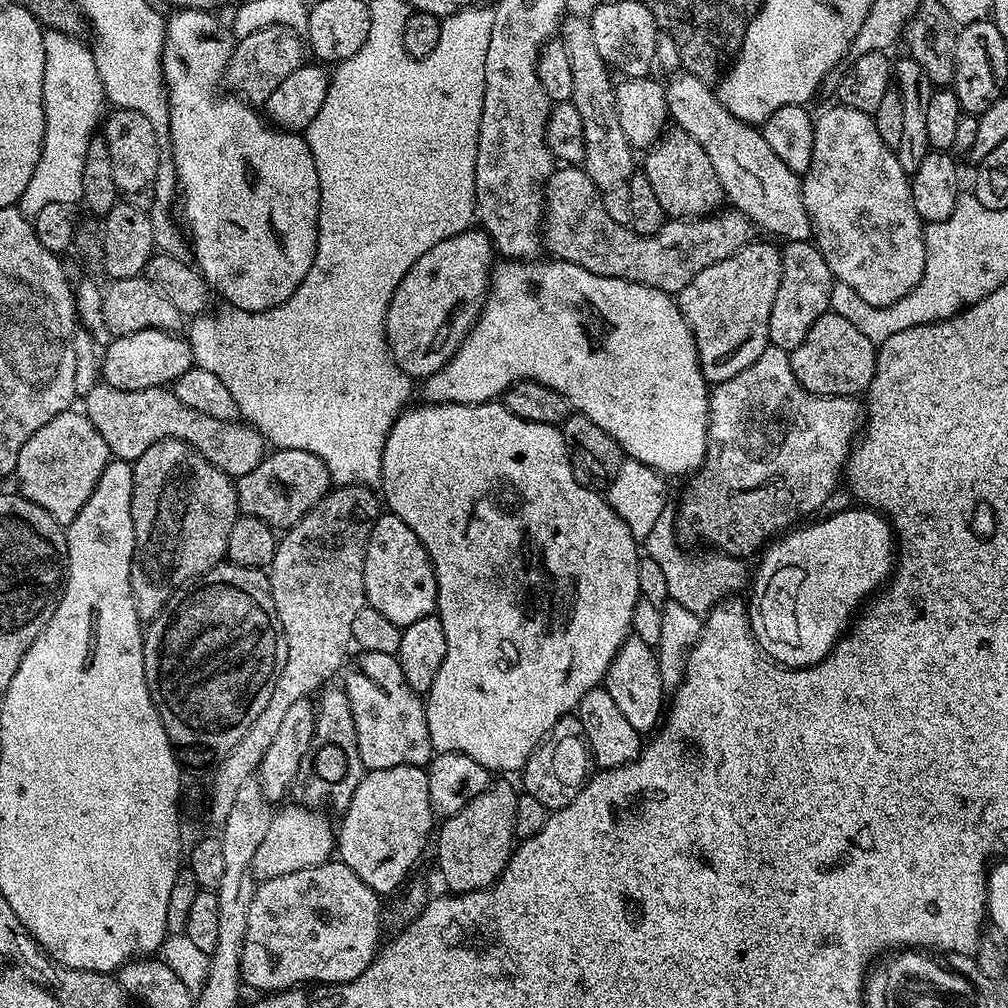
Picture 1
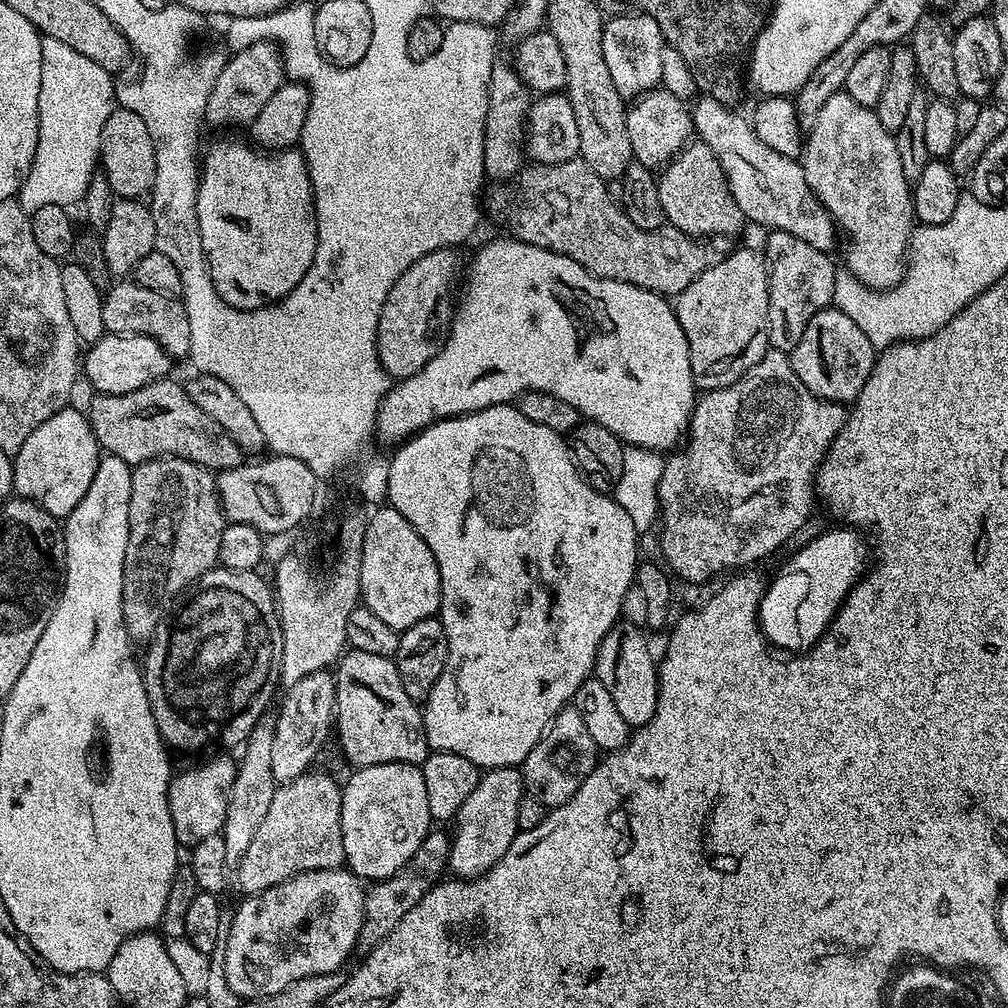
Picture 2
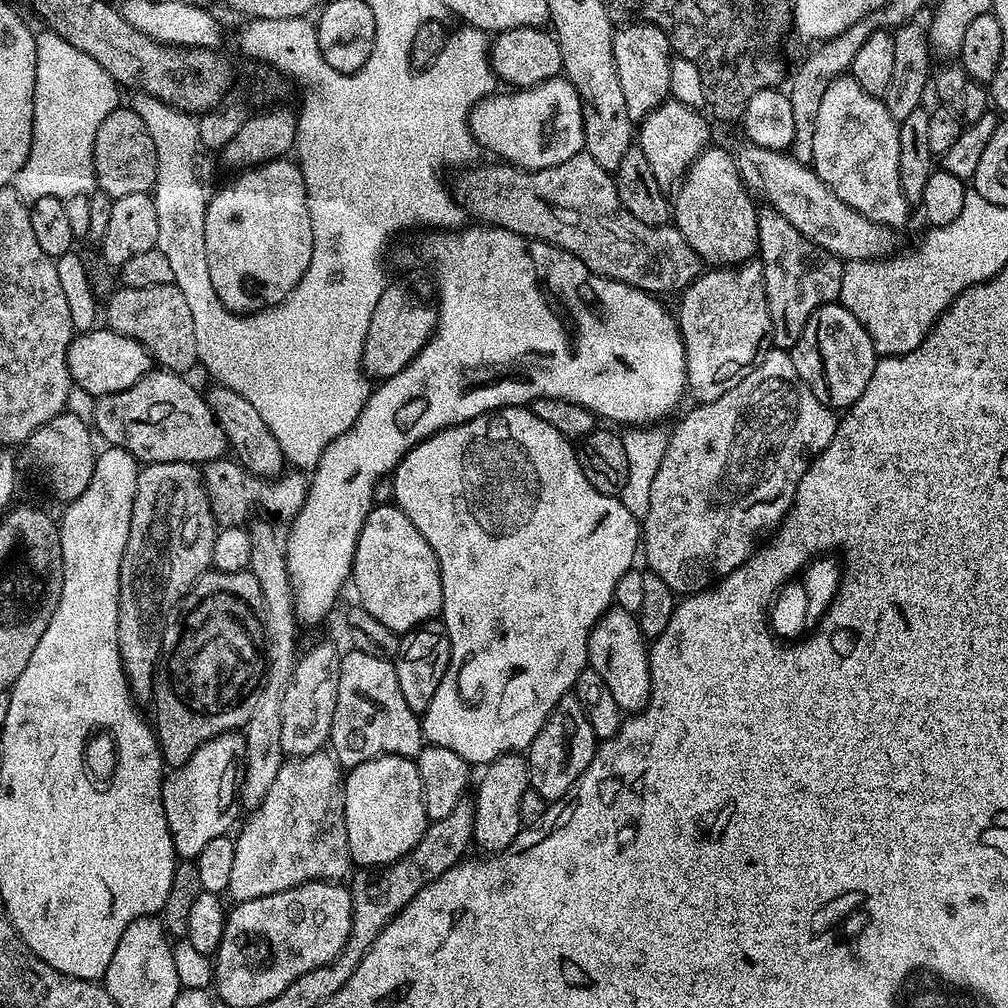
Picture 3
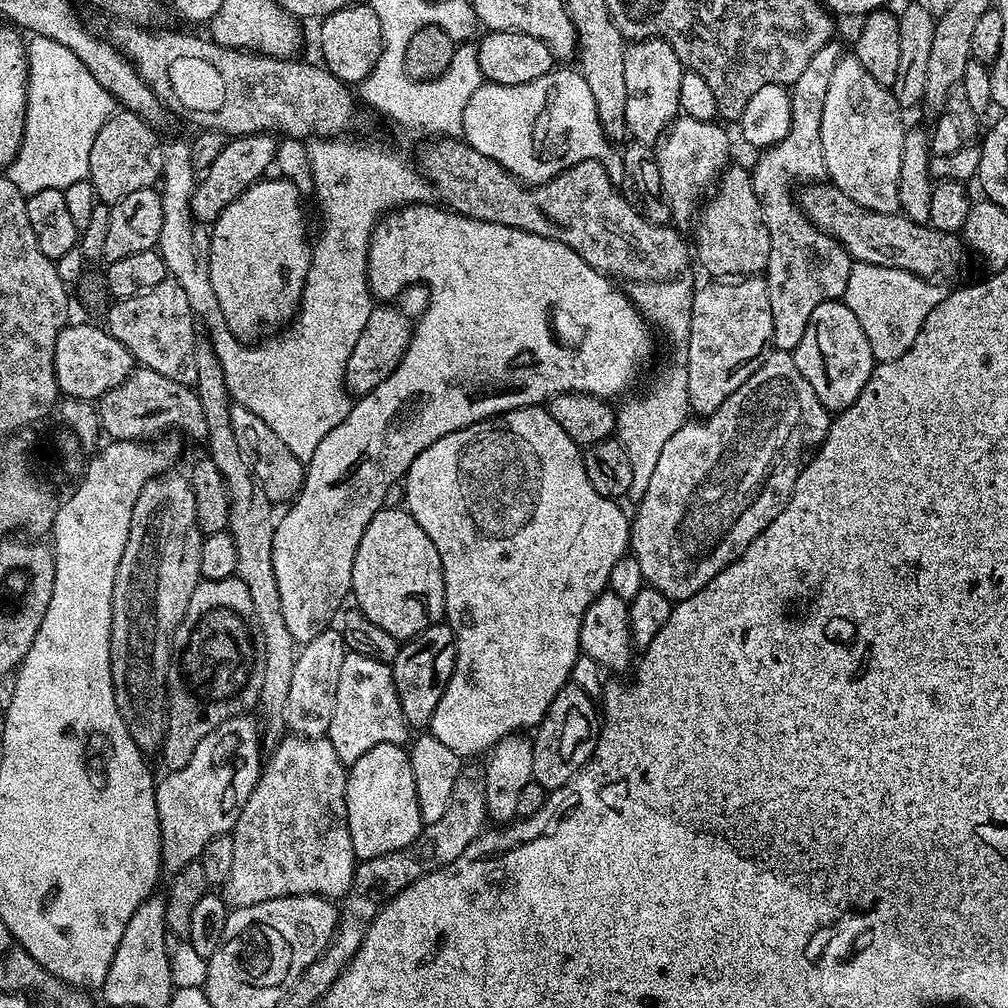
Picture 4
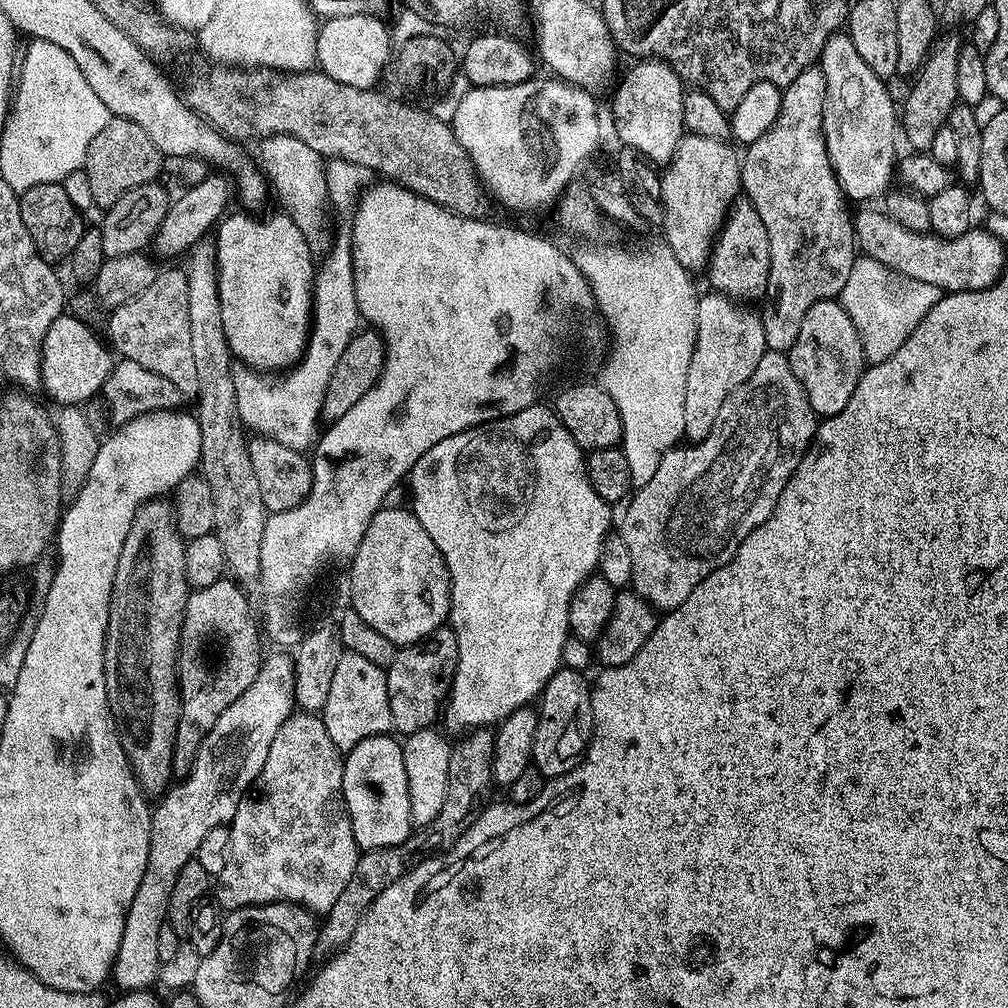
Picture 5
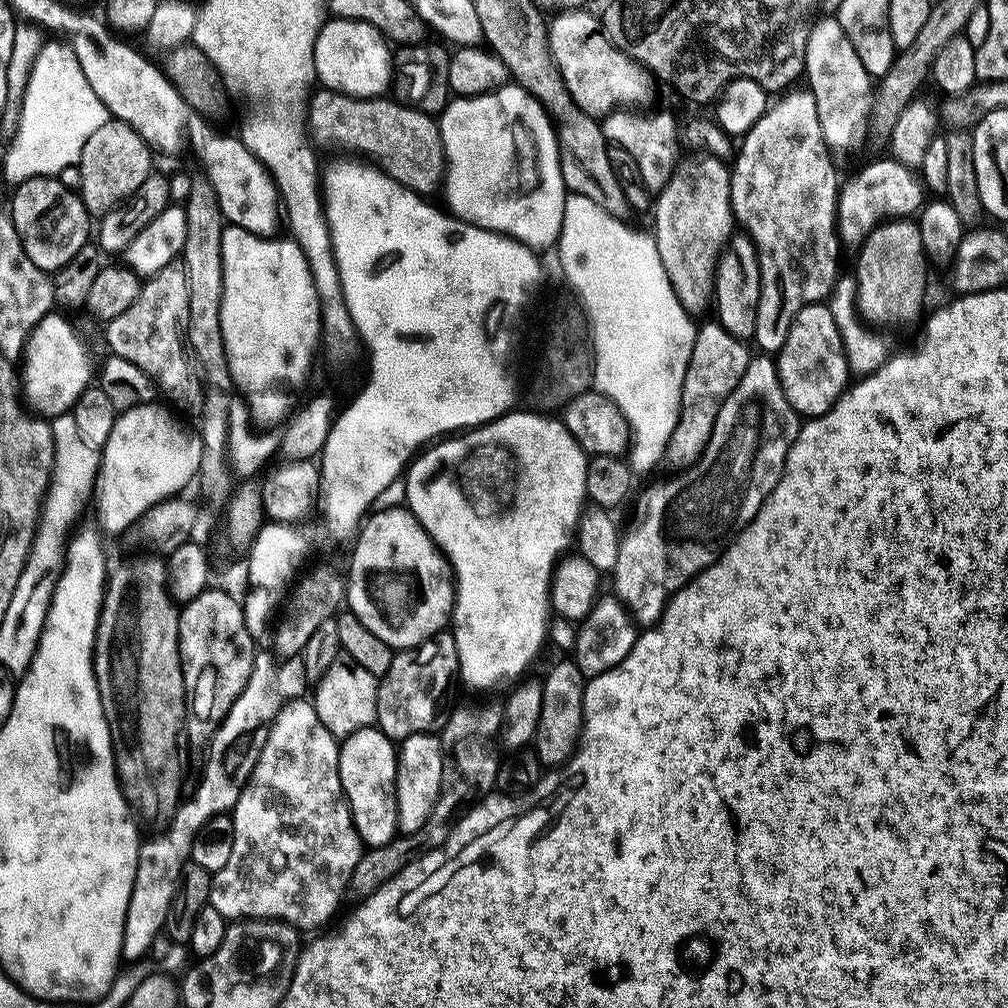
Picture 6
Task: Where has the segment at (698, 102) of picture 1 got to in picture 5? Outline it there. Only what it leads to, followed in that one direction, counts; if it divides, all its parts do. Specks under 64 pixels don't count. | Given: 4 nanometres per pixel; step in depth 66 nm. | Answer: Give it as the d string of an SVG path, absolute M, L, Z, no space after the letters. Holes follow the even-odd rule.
M876 212L860 213L854 224L857 247L863 255L880 261L881 264L900 274L920 281L925 287L940 288L939 291L977 292L988 289L1005 273L1005 245L987 229L967 229L956 239L919 233L902 227L894 218Z

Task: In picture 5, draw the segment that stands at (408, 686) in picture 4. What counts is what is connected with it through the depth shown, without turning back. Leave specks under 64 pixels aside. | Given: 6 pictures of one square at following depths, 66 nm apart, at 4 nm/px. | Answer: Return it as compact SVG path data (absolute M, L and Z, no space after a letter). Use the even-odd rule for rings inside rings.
M445 626L421 640L419 644L401 647L396 657L388 665L388 707L392 712L392 728L397 733L411 734L419 732L421 728L432 728L435 720L442 716L442 709L452 691L452 680L456 677L456 663L458 662L458 642L456 633L451 627Z

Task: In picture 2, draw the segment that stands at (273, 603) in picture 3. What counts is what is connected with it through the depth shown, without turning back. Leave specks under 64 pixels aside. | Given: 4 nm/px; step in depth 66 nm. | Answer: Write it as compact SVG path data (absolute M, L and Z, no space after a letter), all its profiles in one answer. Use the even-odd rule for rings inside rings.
M260 719L243 745L244 757L239 757L236 766L236 777L228 795L226 822L222 829L228 862L232 866L239 864L242 854L246 854L254 834L258 834L258 826L262 826L262 818L266 818L266 810L270 810L270 802L274 802L278 782L274 778L270 757L274 746L275 729L275 723L271 719Z

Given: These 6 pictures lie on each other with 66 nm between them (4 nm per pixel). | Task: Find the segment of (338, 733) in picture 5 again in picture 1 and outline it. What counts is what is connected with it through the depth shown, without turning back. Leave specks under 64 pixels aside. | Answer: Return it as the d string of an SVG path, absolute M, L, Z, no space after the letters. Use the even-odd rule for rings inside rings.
M360 652L356 664L343 669L344 696L354 718L356 745L365 769L386 770L390 766L427 765L434 755L430 730L426 726L425 701L421 693L410 690L402 678L402 666L396 656Z

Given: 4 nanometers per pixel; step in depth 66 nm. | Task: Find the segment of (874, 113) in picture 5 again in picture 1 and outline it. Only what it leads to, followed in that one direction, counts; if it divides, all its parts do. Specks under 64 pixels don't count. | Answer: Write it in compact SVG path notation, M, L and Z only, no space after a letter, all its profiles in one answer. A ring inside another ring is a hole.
M835 107L815 117L814 158L802 176L805 210L812 220L814 243L839 283L850 286L870 306L890 307L918 286L923 276L925 225L912 197L909 173L902 170L895 151L882 142L875 119L862 110Z

